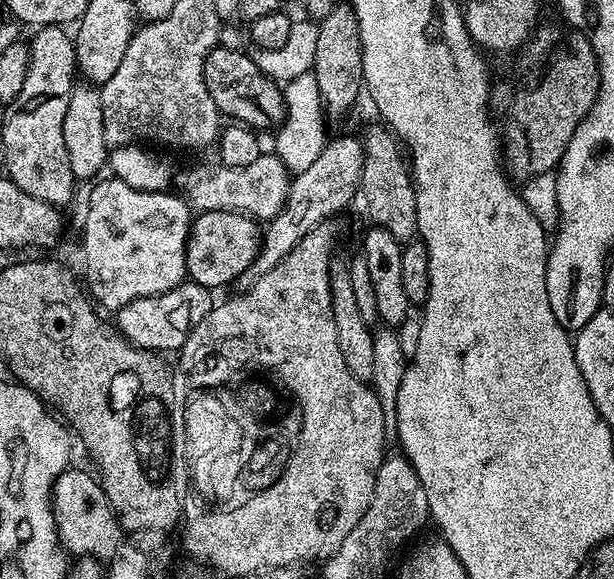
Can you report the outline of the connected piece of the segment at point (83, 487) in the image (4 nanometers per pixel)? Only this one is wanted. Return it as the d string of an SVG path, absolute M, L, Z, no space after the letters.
M69 466L63 471L52 488L52 512L60 547L76 557L93 556L101 560L110 560L121 543L118 519L103 494L98 477L92 471L89 473L75 467Z

